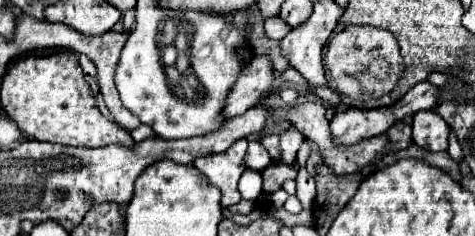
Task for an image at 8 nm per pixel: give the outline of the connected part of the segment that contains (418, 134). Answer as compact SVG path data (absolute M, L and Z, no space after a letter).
M419 111L413 115L413 143L429 151L445 151L449 125L435 111Z

